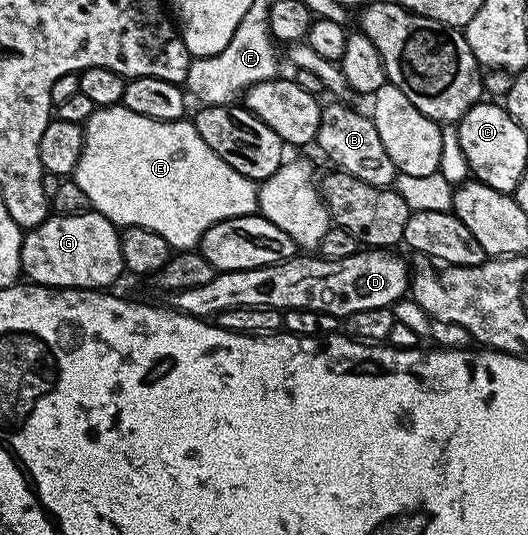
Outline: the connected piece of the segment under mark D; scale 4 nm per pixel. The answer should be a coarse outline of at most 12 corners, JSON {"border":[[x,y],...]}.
{"border":[[360,249],[218,272],[174,292],[204,321],[238,307],[340,317],[394,308],[408,260]]}

